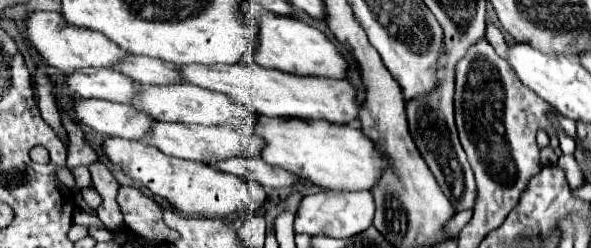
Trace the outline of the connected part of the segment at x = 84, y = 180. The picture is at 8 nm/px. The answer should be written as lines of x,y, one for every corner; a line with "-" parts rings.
77,167
77,169
73,169
71,171
73,173
73,177
75,177
75,181
77,181
77,191
81,191
83,187
89,187
91,185
91,173
89,173
89,169
87,167

